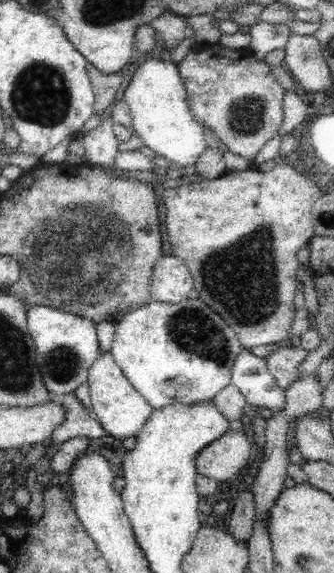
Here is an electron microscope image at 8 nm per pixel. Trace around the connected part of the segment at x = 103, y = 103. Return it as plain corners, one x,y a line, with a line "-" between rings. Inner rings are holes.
87,60
85,68
94,92
94,113
101,115
105,109
108,109
110,105
116,102
114,97
116,97
120,85
122,85
122,74
120,71
114,71
114,73
108,73
108,75
106,75
98,71
98,69

